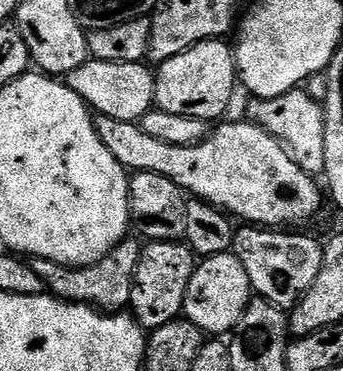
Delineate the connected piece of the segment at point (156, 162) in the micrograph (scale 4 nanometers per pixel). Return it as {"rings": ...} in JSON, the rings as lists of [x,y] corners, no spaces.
{"rings":[[[106,114],[94,117],[95,132],[103,144],[119,160],[126,171],[136,173],[158,173],[159,176],[169,177],[175,184],[181,186],[186,195],[209,203],[234,219],[242,218],[245,224],[258,228],[297,228],[300,222],[309,222],[321,210],[321,190],[317,187],[318,179],[308,174],[293,159],[289,150],[281,142],[268,134],[261,126],[248,120],[229,122],[225,120],[221,126],[212,131],[204,142],[193,146],[176,146],[163,144],[163,140],[155,140],[147,136],[137,122],[115,120]]]}

